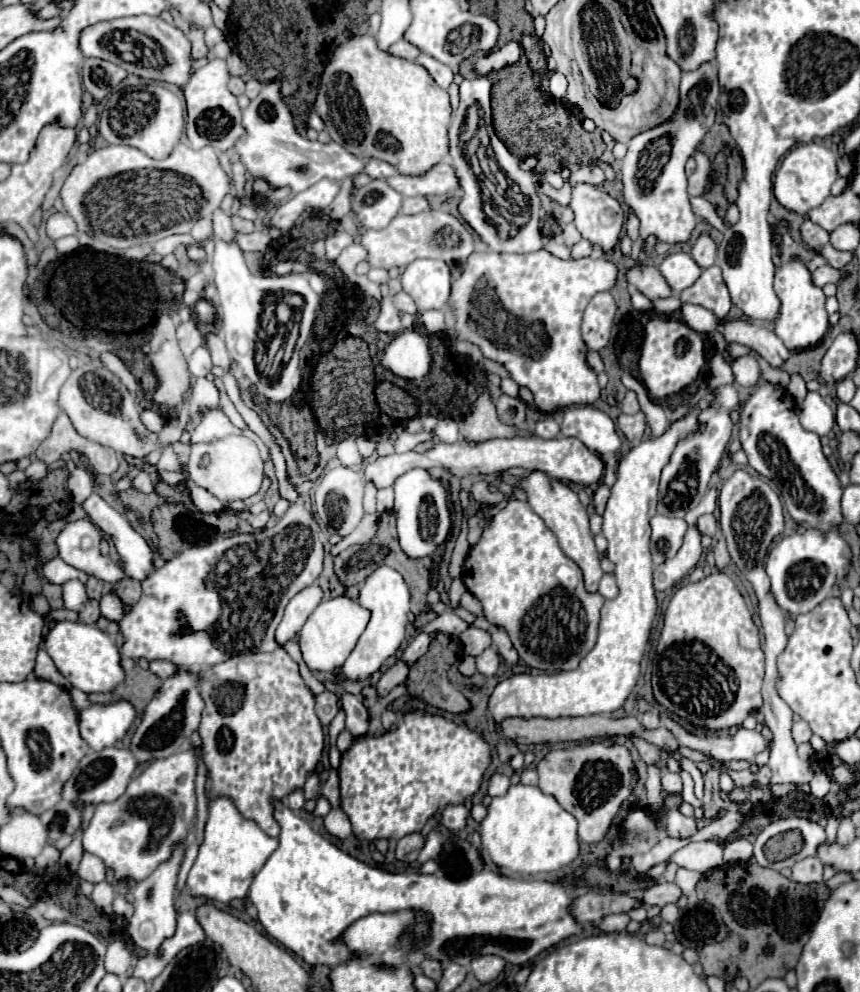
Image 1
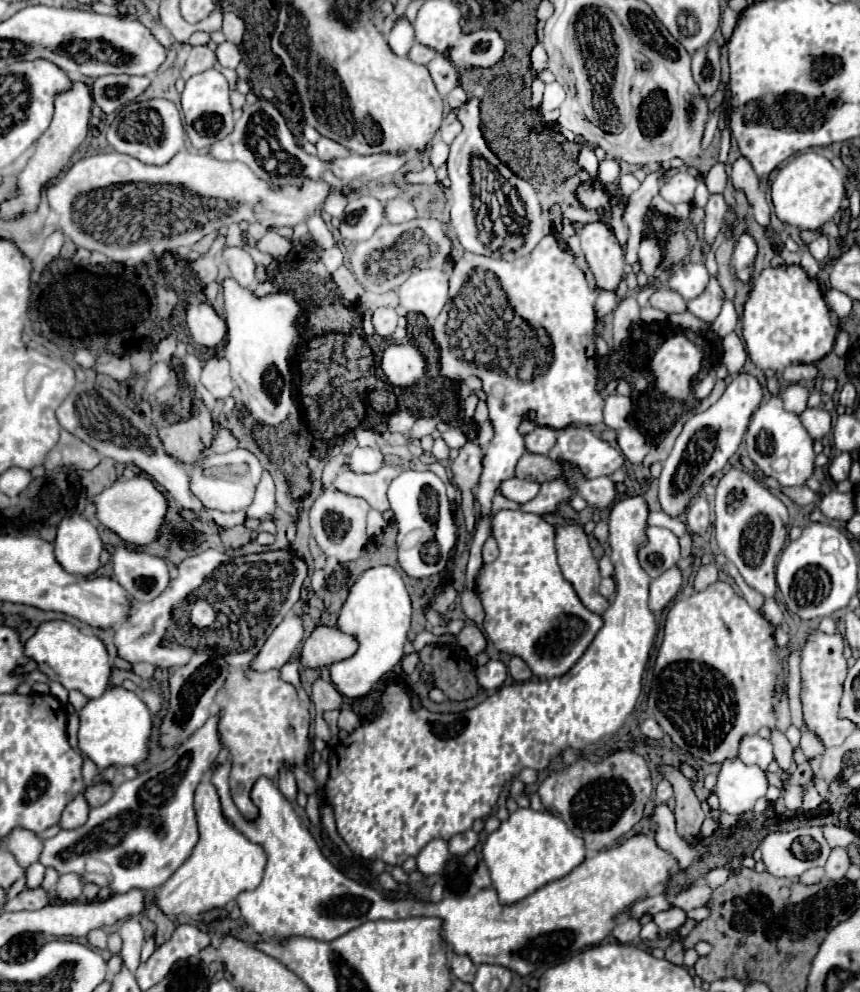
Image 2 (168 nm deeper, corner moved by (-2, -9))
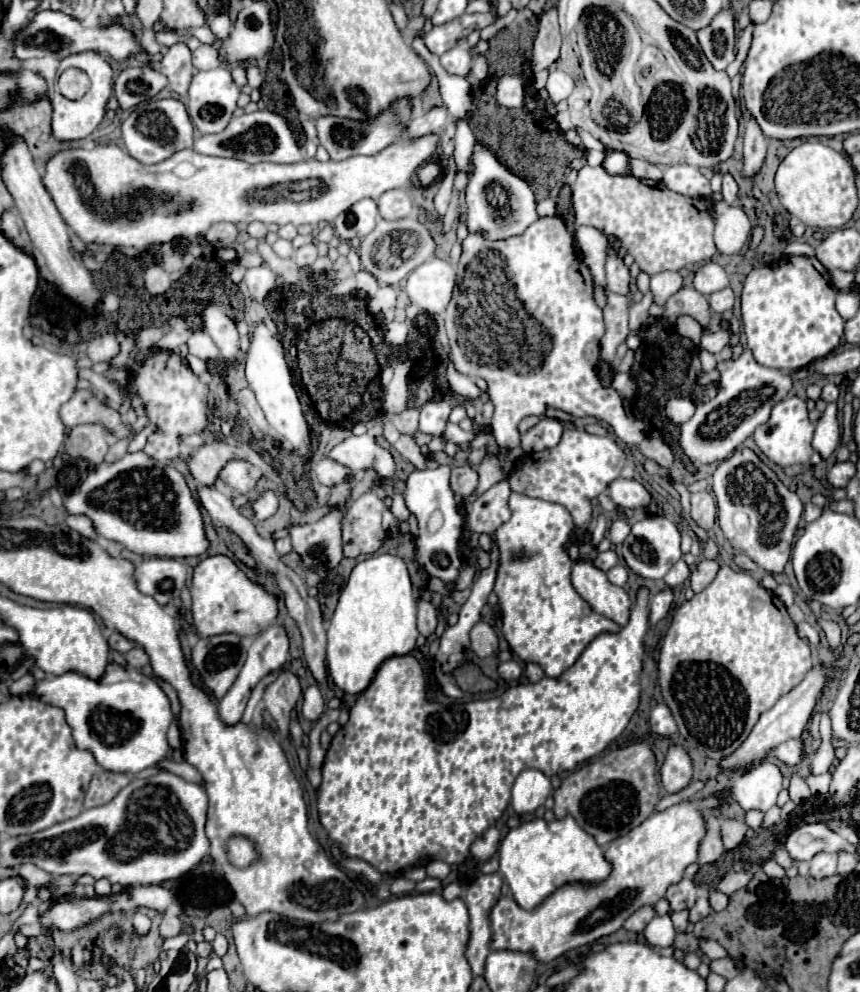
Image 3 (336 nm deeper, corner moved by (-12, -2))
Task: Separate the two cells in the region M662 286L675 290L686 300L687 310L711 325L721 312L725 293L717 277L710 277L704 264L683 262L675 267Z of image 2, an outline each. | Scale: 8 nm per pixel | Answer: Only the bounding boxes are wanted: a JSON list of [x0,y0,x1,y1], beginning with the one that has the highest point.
[[662,262,710,300],[686,277,725,325]]

